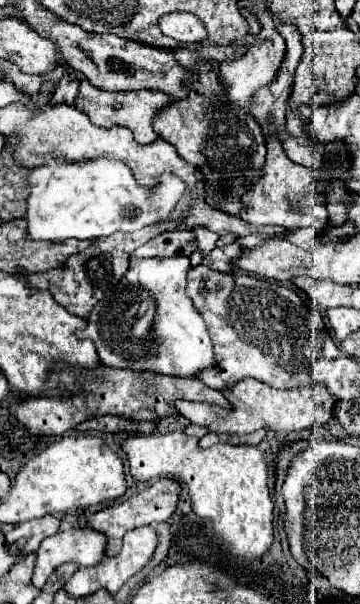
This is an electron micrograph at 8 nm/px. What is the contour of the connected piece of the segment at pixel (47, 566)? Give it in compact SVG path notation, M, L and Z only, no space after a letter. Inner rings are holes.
M73 528L45 538L37 550L33 586L43 588L51 572L65 562L77 562L79 566L99 564L105 556L105 546L107 538L89 528Z

